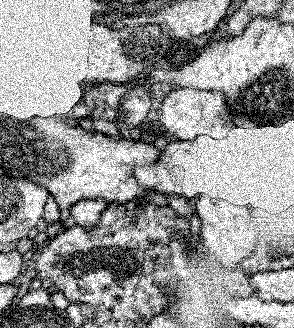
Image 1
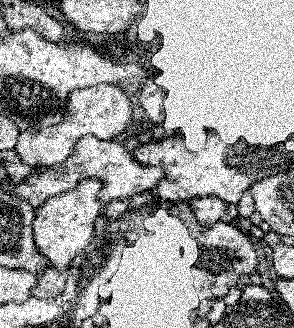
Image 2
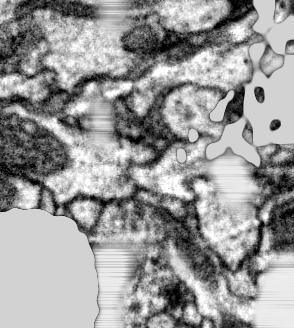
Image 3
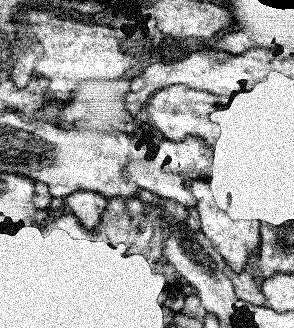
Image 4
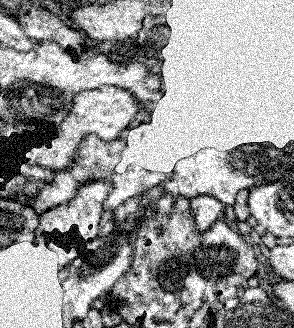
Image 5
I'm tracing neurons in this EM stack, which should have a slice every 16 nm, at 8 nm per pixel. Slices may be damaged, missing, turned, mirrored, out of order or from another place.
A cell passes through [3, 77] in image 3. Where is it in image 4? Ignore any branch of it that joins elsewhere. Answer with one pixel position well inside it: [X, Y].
[28, 101]

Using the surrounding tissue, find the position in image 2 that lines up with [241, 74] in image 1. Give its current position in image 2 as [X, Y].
[49, 76]

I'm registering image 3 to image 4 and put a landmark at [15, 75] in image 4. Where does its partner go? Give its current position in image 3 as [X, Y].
[20, 67]

